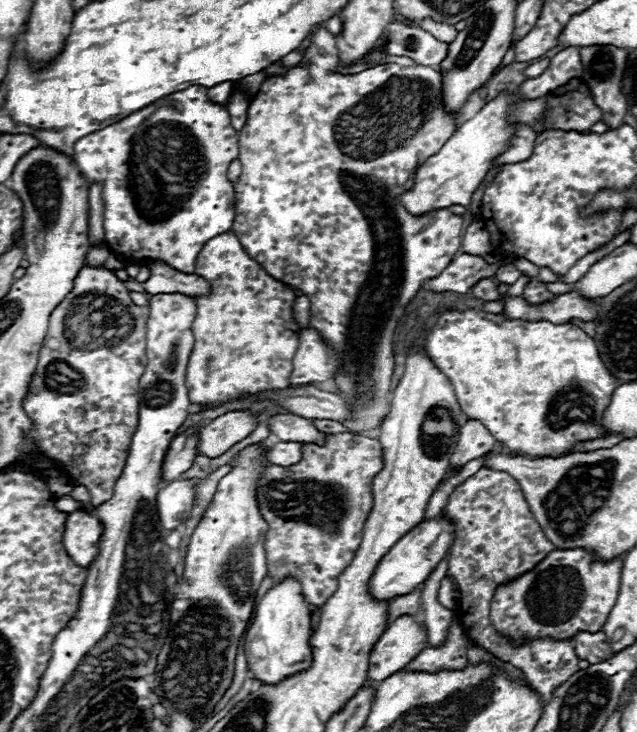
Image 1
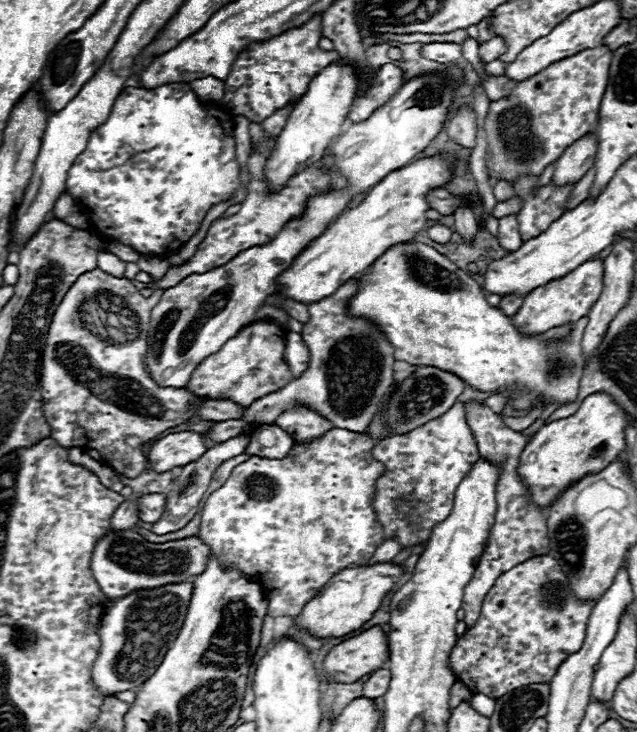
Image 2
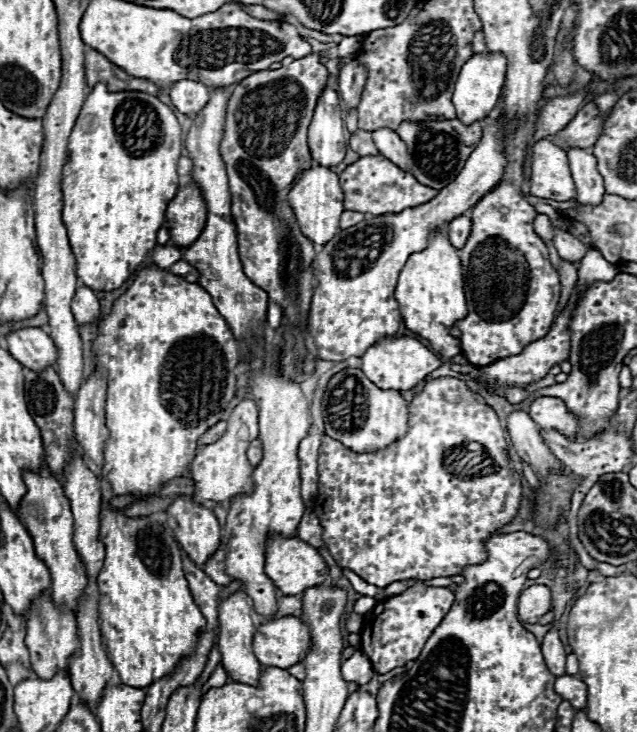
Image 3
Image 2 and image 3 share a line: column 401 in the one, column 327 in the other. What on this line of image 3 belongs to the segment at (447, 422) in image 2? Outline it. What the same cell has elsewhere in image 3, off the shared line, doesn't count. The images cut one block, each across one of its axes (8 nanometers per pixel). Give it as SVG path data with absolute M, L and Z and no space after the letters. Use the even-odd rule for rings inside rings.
M438 378L426 382L422 392L408 406L408 432L386 450L356 454L338 440L322 436L318 456L318 500L316 514L324 528L324 542L340 568L356 572L364 582L380 588L400 580L430 580L440 576L458 576L464 566L486 562L486 540L518 514L522 500L520 476L514 472L510 456L506 458L506 438L496 412L484 404L458 378ZM478 442L492 460L494 472L486 476L460 478L446 470L444 458L450 448Z

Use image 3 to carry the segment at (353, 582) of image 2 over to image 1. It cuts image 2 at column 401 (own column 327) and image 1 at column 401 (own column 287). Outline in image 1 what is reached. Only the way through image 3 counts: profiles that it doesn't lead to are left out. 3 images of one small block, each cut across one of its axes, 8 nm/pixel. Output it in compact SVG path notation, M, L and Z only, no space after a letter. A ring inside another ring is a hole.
M446 516L422 520L410 532L406 532L378 562L370 578L370 592L380 600L390 600L394 596L412 592L418 584L426 582L426 578L434 572L434 568L448 554L450 548L452 548L452 520L448 520Z

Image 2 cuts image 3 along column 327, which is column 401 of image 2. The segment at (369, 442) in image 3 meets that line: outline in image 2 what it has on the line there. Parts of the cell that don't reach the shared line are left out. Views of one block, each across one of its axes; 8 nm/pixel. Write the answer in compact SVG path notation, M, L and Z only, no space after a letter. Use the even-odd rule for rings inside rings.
M418 366L416 372L408 380L404 380L404 384L394 394L394 398L390 400L390 404L386 408L384 418L392 428L390 434L406 434L422 424L426 424L428 420L444 414L456 402L456 398L462 394L462 390L464 390L464 382L460 378L456 378L454 374L432 368L432 366Z

